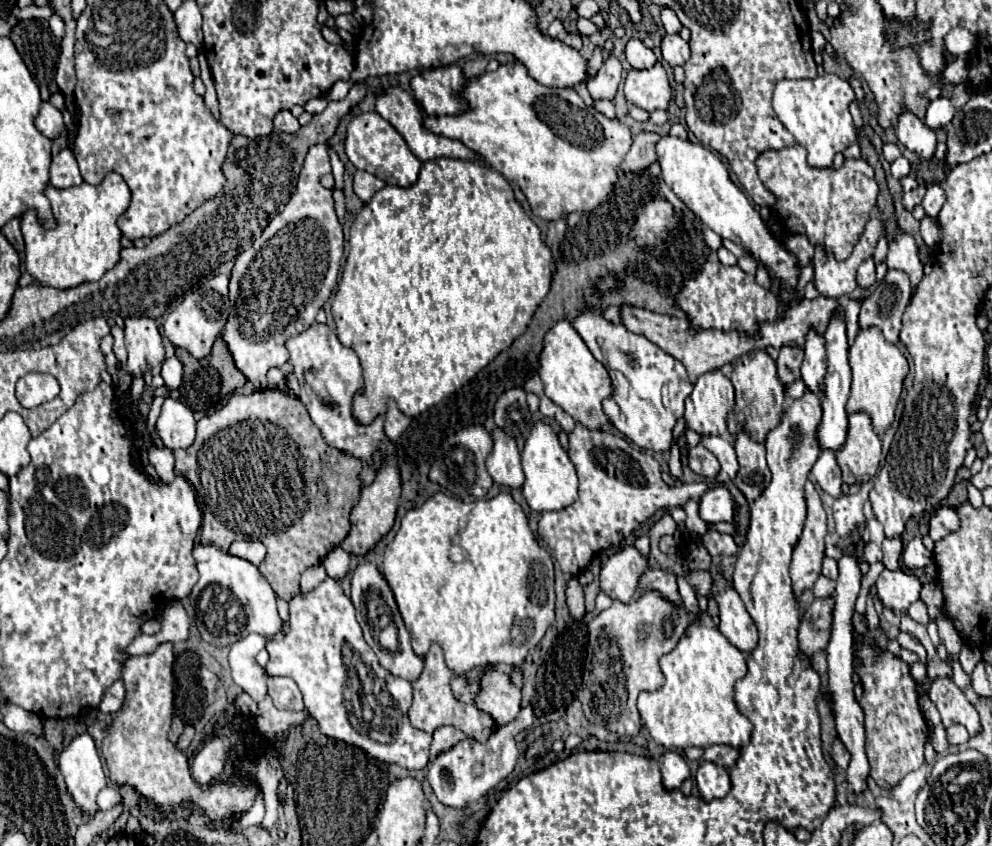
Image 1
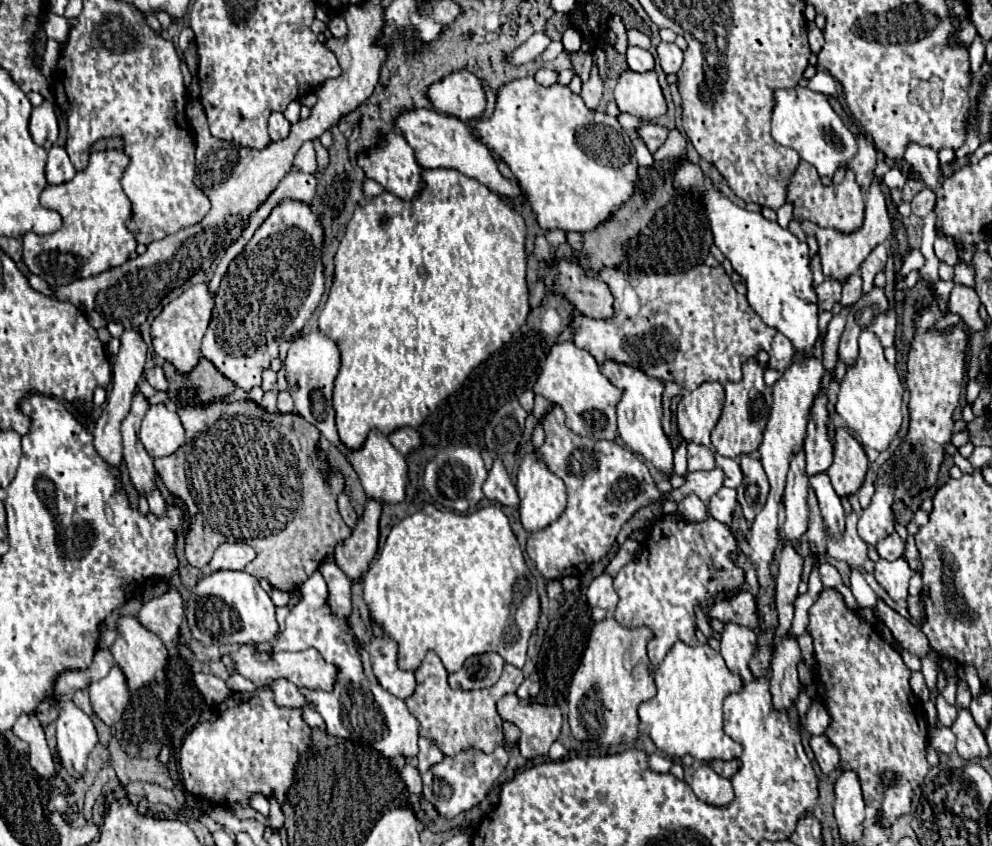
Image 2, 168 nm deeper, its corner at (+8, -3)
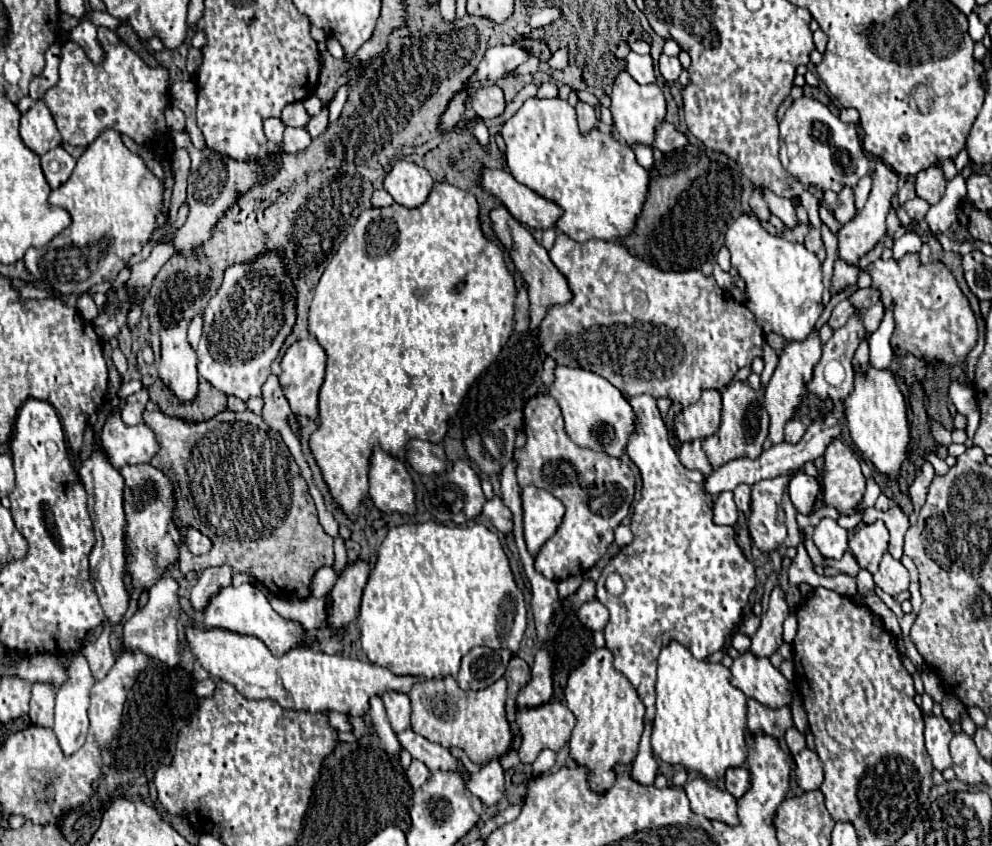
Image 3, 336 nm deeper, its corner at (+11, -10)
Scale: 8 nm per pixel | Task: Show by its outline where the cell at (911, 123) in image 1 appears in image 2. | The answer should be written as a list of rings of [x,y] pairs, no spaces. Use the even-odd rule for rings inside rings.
[[[908,143],[904,151],[904,161],[912,165],[914,171],[920,173],[926,187],[936,189],[938,187],[938,157],[936,151],[930,147],[924,147],[920,143]]]

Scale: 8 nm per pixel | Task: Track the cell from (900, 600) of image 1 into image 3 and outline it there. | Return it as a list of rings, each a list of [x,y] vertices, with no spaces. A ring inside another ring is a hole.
[[[889,552],[883,554],[883,558],[879,562],[879,570],[873,574],[873,580],[883,592],[887,592],[891,596],[897,596],[899,592],[909,588],[907,568],[899,560],[895,560]]]

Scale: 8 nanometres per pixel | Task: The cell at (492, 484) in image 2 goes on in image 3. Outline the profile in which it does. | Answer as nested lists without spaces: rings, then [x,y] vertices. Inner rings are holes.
[[[495,496],[493,500],[485,502],[483,514],[485,514],[485,516],[491,520],[491,524],[493,524],[499,532],[503,532],[505,536],[509,536],[509,534],[513,532],[513,516],[511,516],[509,508],[503,504],[501,498]]]

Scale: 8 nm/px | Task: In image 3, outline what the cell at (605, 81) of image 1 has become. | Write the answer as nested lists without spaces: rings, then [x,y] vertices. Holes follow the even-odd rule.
[[[579,102],[575,106],[575,110],[577,110],[577,122],[579,122],[581,134],[587,134],[589,130],[593,130],[593,128],[599,126],[599,120],[597,120],[597,114],[595,114],[593,106],[589,106],[585,102]]]

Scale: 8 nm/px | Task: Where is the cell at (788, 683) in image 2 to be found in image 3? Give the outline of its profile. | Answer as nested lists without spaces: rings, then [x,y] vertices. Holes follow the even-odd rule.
[[[747,702],[747,730],[751,734],[769,734],[771,738],[783,738],[793,726],[791,710],[787,706],[779,710],[769,710],[759,702]]]

